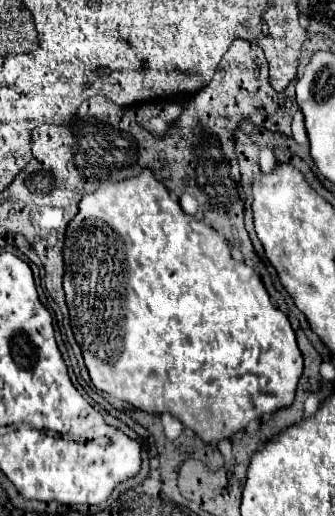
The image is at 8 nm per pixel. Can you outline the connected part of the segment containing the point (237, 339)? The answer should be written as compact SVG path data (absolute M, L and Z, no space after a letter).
M149 169L117 185L111 183L101 185L93 195L85 195L81 199L79 213L67 227L63 257L65 257L63 287L67 295L73 335L81 347L89 377L99 391L123 399L131 403L135 409L141 409L145 413L157 413L157 415L171 413L183 423L183 427L191 429L207 445L217 445L225 439L231 439L235 433L245 431L253 419L261 419L265 413L273 413L293 403L297 381L303 373L303 357L297 347L295 333L291 329L287 315L273 307L273 303L269 301L269 293L265 291L259 275L249 265L239 263L231 257L227 241L215 229L207 227L203 221L185 215L179 203L169 195L169 191L155 179L155 175Z

